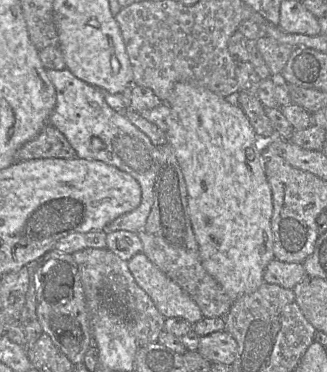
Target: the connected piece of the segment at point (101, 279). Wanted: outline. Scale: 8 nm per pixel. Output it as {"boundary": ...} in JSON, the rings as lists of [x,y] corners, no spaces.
{"boundary":[[[87,248],[73,253],[72,256],[79,270],[90,317],[99,308],[107,308],[111,312],[123,315],[133,324],[134,336],[140,347],[157,342],[166,318],[157,310],[148,294],[138,286],[127,261],[107,248]]]}

